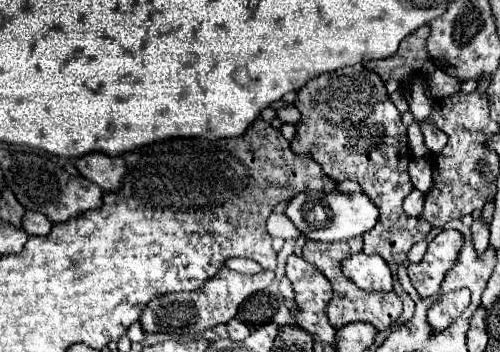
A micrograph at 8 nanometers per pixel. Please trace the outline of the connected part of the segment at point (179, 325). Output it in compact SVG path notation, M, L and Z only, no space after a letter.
M223 267L211 281L207 281L207 291L199 289L195 293L167 293L163 297L155 297L143 309L141 325L147 333L177 333L191 335L211 329L219 323L227 323L235 317L239 305L251 295L267 289L275 281L275 271L263 271L259 275L243 275L233 269Z

